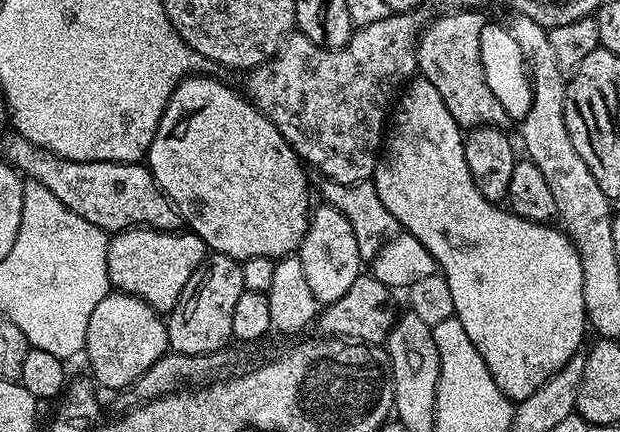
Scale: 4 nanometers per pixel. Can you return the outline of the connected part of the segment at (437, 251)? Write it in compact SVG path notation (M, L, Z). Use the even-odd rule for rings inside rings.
M421 78L411 79L403 87L393 105L388 117L388 127L384 132L384 151L379 155L378 162L374 166L372 181L380 196L380 201L395 218L399 229L415 236L428 250L428 253L434 256L437 267L446 277L449 288L452 289L454 315L458 317L460 326L464 326L464 334L468 334L472 338L472 346L476 346L476 350L480 350L480 358L484 358L484 366L488 366L488 374L492 374L492 382L496 382L496 386L500 386L500 390L507 393L515 402L523 400L529 393L540 390L540 386L544 382L548 382L548 378L552 378L552 374L556 374L559 368L564 367L567 360L571 360L575 356L574 344L580 343L582 335L588 332L582 267L578 251L574 249L570 237L561 227L528 222L505 207L499 206L495 201L486 200L484 194L480 194L480 190L476 190L476 182L468 170L468 158L464 158L463 129L458 127L452 114L448 114L448 106L444 106L444 98L440 98L436 86L432 86L432 82Z

